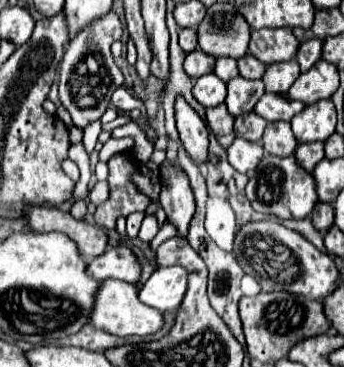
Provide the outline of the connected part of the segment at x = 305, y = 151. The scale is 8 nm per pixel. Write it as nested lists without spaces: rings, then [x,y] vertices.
[[[317,141],[317,143],[305,143],[305,145],[299,145],[295,149],[295,159],[301,167],[305,167],[305,171],[313,171],[313,167],[323,159],[323,143]]]

